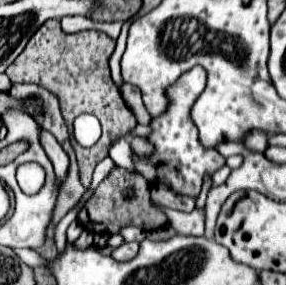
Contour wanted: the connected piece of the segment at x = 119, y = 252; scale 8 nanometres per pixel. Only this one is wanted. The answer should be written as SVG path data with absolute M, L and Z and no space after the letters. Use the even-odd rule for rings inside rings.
M123 242L119 248L115 248L111 252L111 256L115 260L119 260L119 262L125 262L125 260L131 260L137 254L137 250L139 250L139 244L137 242Z

